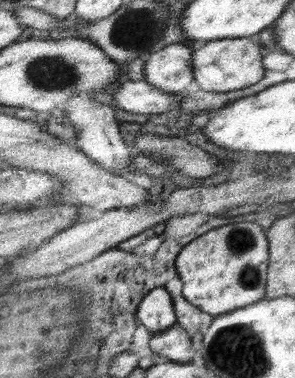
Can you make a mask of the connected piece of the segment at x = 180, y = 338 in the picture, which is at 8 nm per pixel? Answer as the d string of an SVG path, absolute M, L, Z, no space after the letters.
M174 325L174 328L151 334L148 345L163 359L173 362L190 362L196 350L196 347L191 344L191 336L182 327Z

